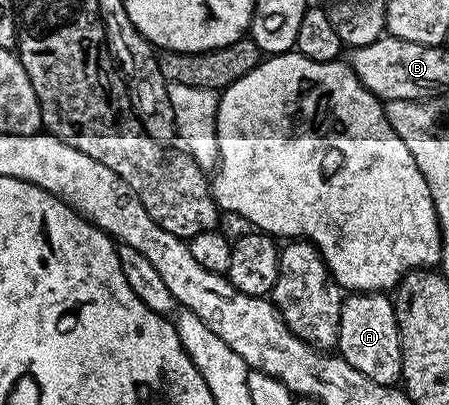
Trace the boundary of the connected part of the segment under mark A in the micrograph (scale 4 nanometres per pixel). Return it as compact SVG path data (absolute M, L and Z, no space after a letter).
M357 292L343 297L338 352L346 362L350 362L350 366L354 366L354 370L366 374L366 378L374 382L392 386L401 379L400 331L396 321L396 305L385 293Z

